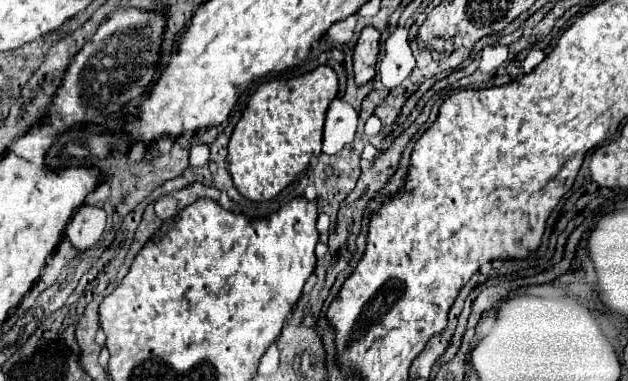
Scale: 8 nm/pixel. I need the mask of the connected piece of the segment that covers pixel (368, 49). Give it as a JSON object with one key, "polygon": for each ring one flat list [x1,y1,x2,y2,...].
{"polygon":[[373,26,363,28,353,52,353,74,355,74,355,82,361,86,375,76,379,42,381,42,381,32,377,28]]}

